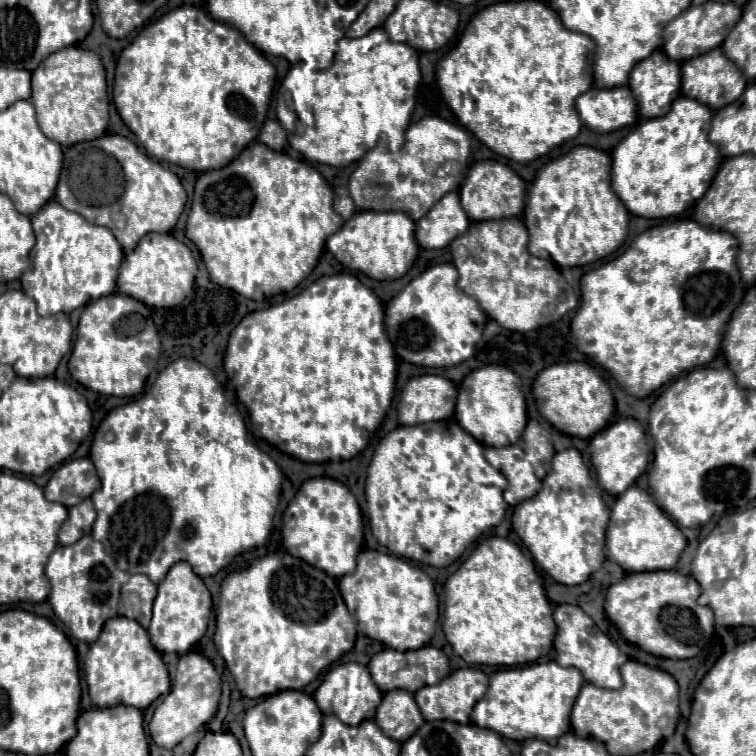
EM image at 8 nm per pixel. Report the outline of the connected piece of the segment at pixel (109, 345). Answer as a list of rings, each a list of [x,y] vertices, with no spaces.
[[[112,293],[84,307],[68,371],[74,381],[96,393],[132,397],[142,391],[158,355],[160,337],[152,323],[152,311],[124,293]]]

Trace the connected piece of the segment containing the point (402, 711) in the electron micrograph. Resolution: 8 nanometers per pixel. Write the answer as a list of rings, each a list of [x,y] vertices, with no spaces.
[[[408,691],[384,693],[384,699],[374,719],[376,719],[376,725],[384,731],[384,735],[400,743],[410,739],[424,723],[424,717],[414,701],[414,695]]]

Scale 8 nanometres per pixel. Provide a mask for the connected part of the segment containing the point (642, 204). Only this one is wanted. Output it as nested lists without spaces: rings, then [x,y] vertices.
[[[678,97],[660,119],[634,127],[612,153],[612,191],[626,209],[646,219],[680,215],[710,187],[718,165],[718,147],[708,141],[712,109],[688,97]]]

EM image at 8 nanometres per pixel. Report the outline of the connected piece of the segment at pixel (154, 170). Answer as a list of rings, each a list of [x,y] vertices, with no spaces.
[[[102,135],[94,141],[76,143],[64,151],[64,167],[56,189],[56,199],[66,209],[84,215],[90,223],[106,225],[116,235],[122,249],[130,253],[146,233],[170,233],[174,229],[186,205],[186,191],[180,185],[176,173],[162,167],[158,161],[150,159],[130,139],[122,135]]]

